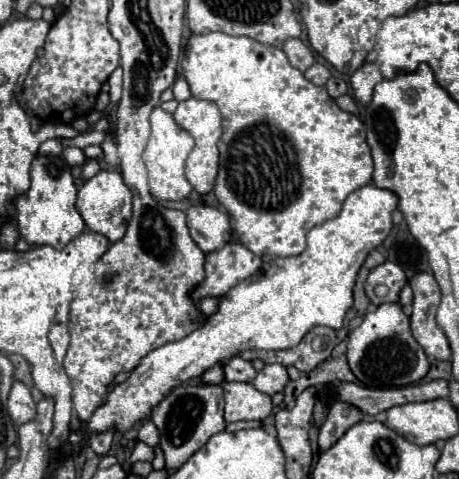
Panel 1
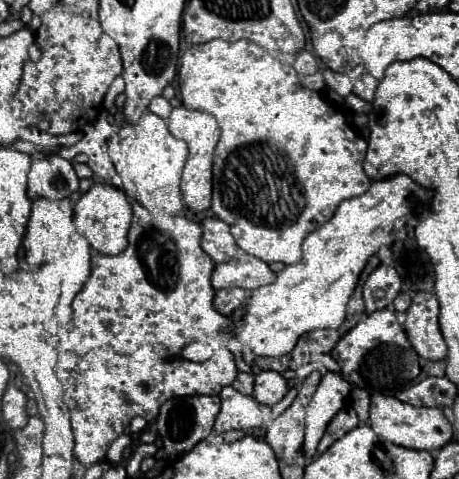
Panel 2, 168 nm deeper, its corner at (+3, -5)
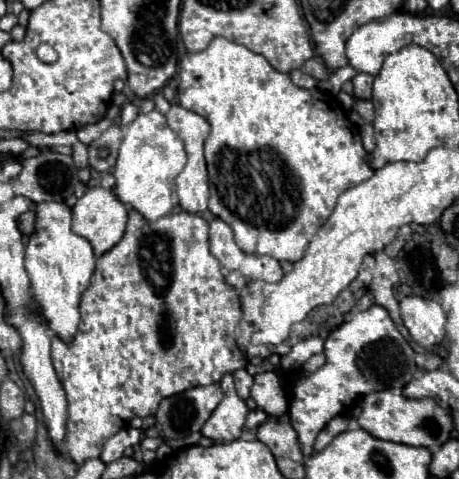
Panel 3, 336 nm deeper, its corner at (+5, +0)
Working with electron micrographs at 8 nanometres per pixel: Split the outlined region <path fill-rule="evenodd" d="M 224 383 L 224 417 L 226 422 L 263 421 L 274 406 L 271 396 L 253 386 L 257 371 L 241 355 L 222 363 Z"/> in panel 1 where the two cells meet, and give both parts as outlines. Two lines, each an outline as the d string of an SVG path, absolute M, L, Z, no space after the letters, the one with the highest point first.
M241 355L233 356L222 363L224 382L250 382L256 378L257 371L251 361L242 358Z
M224 382L224 417L226 422L263 421L274 406L271 396L260 392L250 382Z

